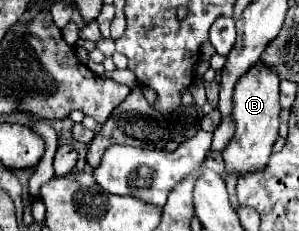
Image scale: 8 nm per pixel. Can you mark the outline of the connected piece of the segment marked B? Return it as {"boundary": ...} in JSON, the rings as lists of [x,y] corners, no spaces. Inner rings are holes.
{"boundary":[[[258,62],[248,76],[244,76],[234,88],[234,108],[232,108],[232,122],[234,122],[234,136],[222,150],[222,158],[226,164],[226,172],[236,172],[238,176],[246,172],[258,172],[268,166],[268,158],[272,154],[272,146],[278,138],[278,76],[270,70],[264,62]]]}

